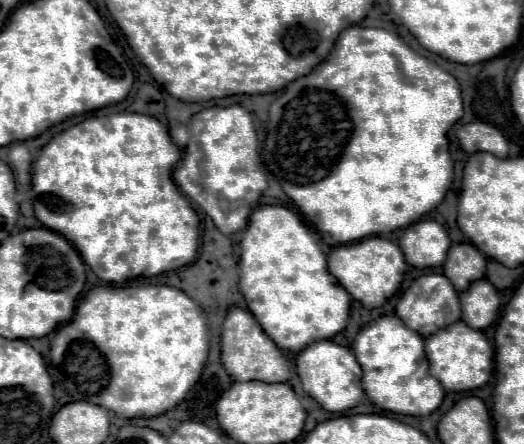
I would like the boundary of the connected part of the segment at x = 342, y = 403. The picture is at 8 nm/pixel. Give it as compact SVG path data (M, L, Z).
M332 340L314 342L312 346L304 348L298 354L296 368L298 368L298 376L302 380L304 392L308 396L312 396L328 412L350 410L350 408L358 406L360 400L364 398L364 390L362 390L362 384L360 384L360 380L362 380L360 364L356 362L352 350L346 348L346 346L334 344Z

